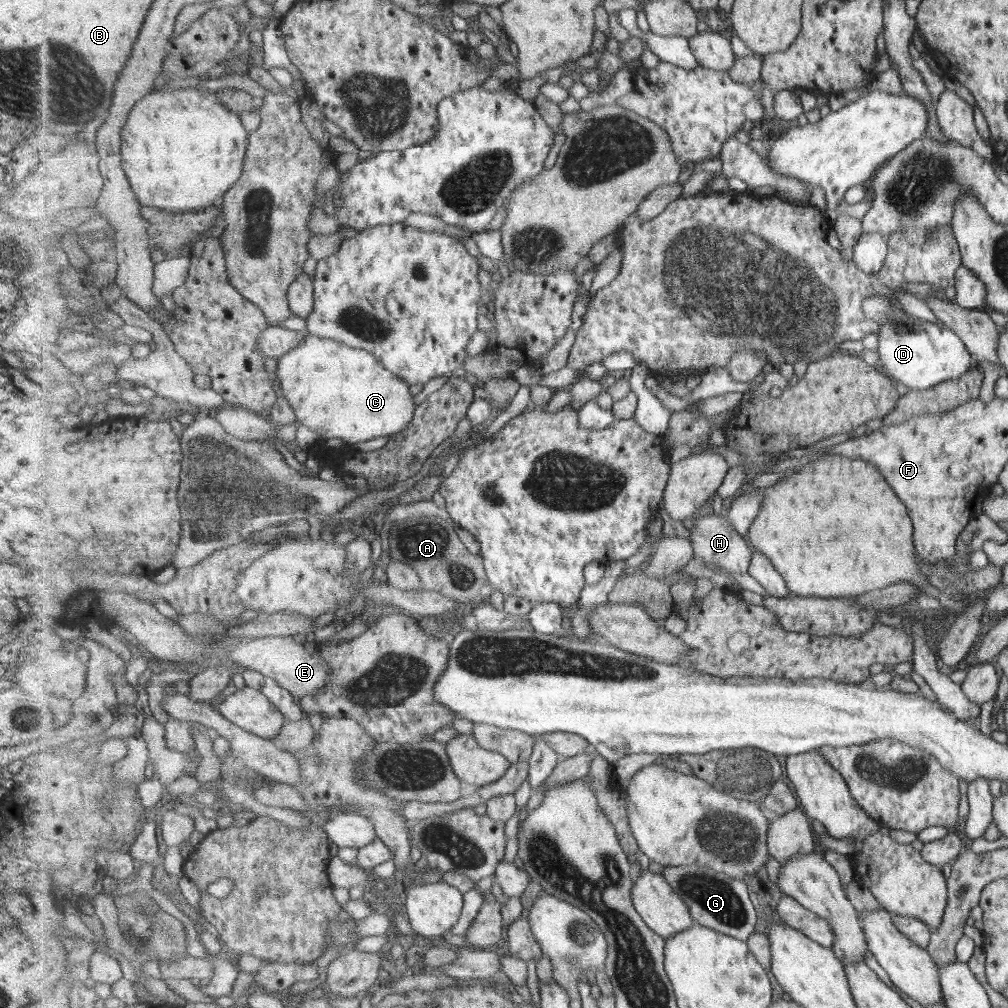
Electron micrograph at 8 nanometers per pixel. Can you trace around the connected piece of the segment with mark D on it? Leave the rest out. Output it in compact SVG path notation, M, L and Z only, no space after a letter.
M870 295L864 301L864 312L882 324L879 340L880 366L888 378L907 386L908 390L928 390L960 378L974 364L966 345L950 328L940 330L940 322L918 320L908 315L901 305L894 305L884 295Z

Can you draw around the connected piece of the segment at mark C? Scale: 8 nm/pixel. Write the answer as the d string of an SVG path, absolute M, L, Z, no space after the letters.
M307 332L306 342L279 359L276 372L282 395L296 412L297 421L319 433L325 440L340 438L354 446L358 442L392 436L406 430L416 418L416 396L406 379L390 372L372 351L354 348L332 338Z

